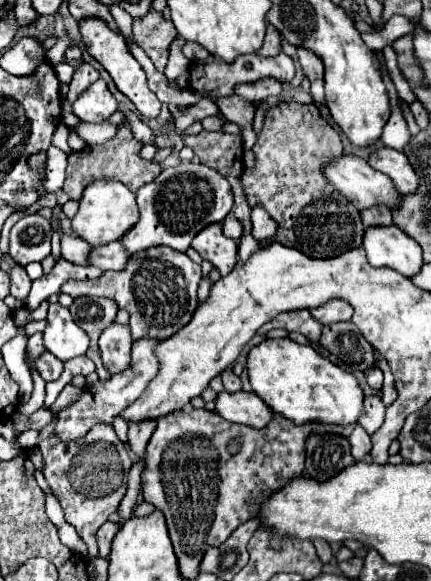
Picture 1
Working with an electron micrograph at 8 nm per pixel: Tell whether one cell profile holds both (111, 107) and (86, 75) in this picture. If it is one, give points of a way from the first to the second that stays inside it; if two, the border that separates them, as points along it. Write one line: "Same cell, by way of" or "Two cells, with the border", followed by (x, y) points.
Two cells, with the border (72, 103), (79, 97), (79, 94), (82, 94), (100, 78)

